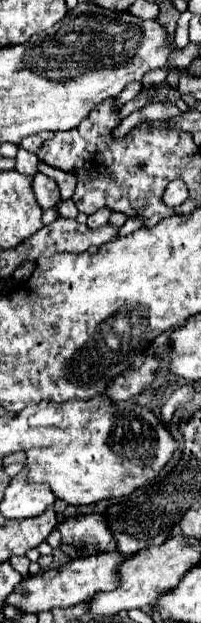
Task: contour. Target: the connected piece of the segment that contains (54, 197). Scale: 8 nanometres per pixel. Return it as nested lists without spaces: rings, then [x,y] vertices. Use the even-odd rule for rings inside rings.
[[[36,174],[34,182],[32,182],[32,190],[36,194],[36,200],[42,208],[54,208],[60,202],[60,192],[56,182],[50,176],[44,174]]]

